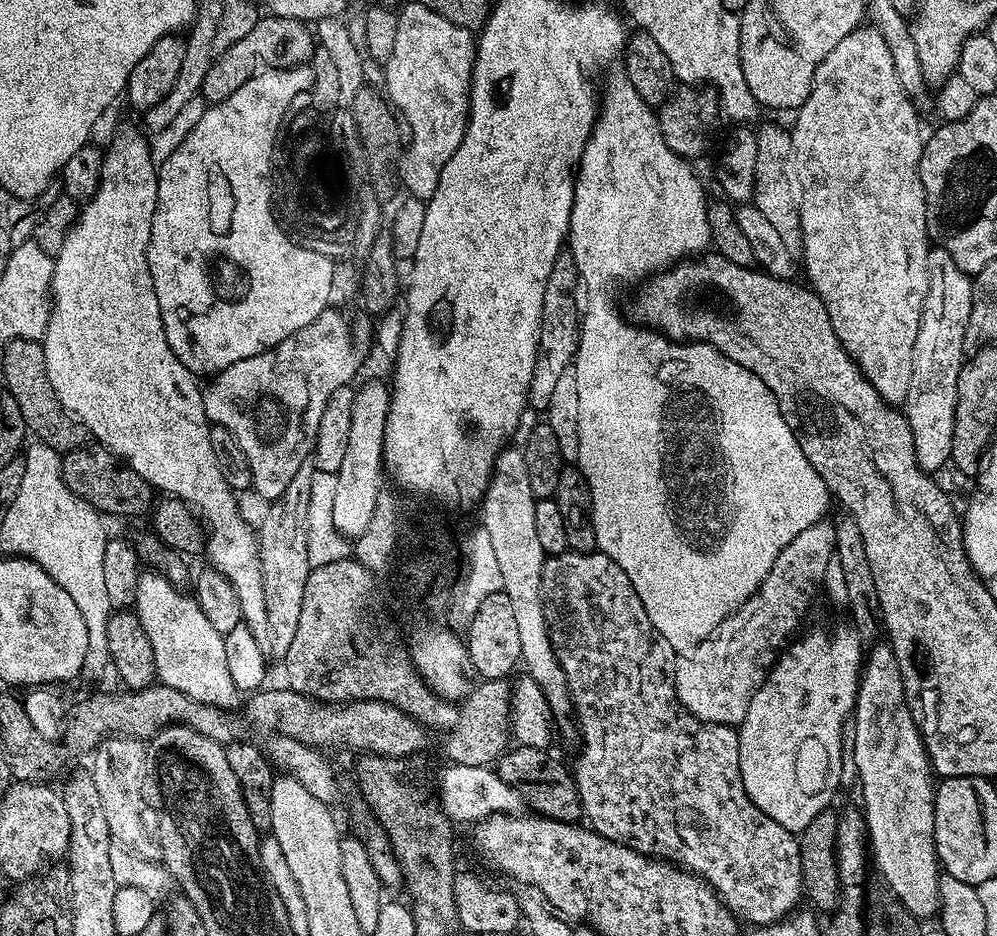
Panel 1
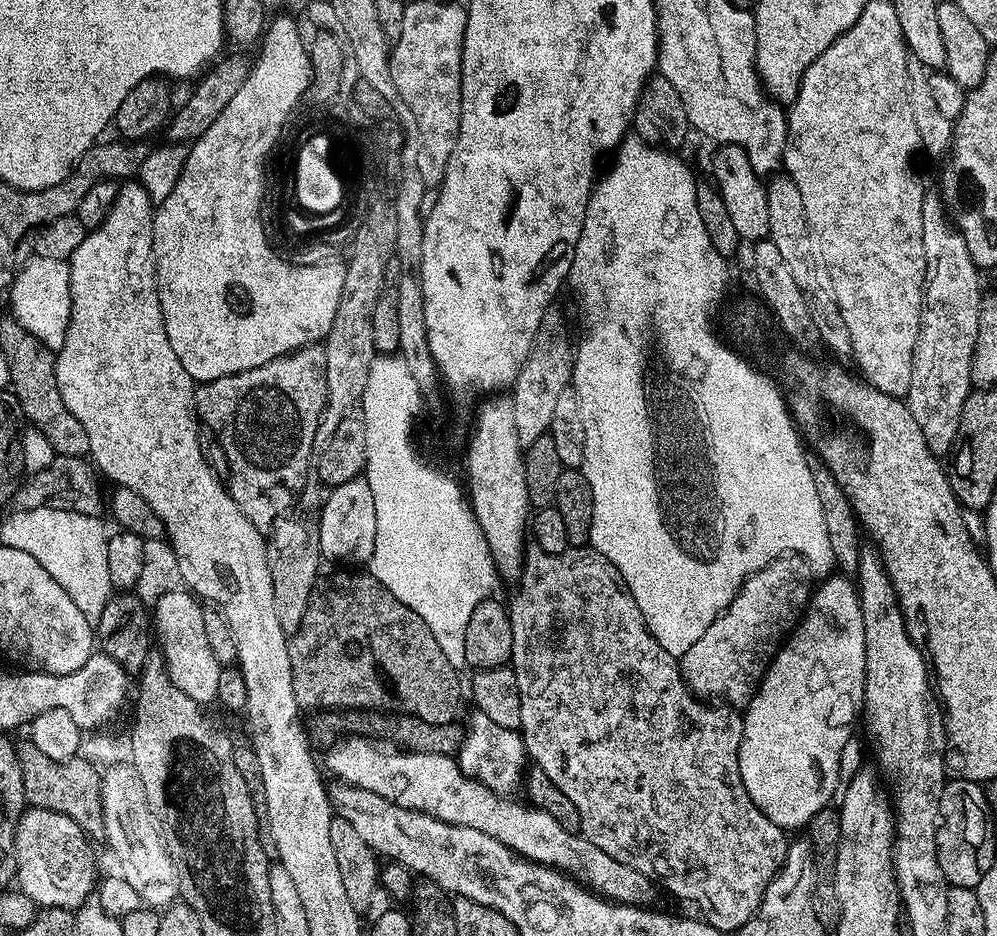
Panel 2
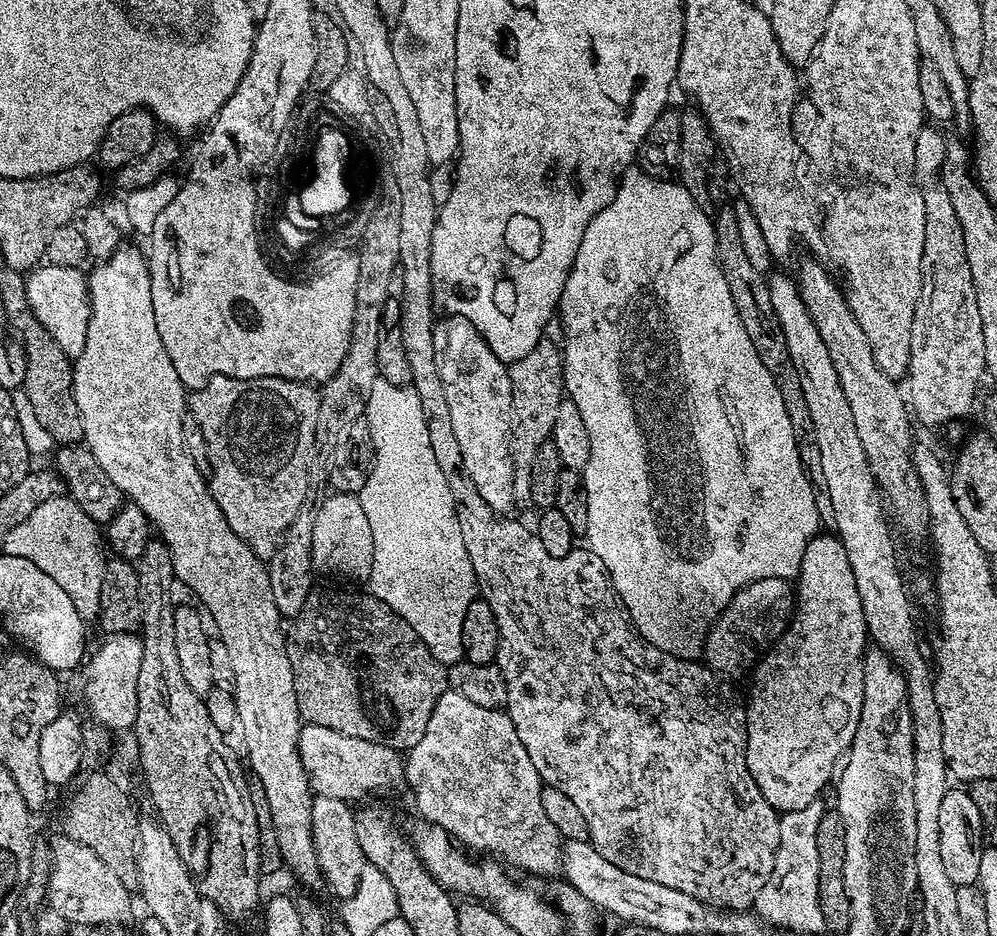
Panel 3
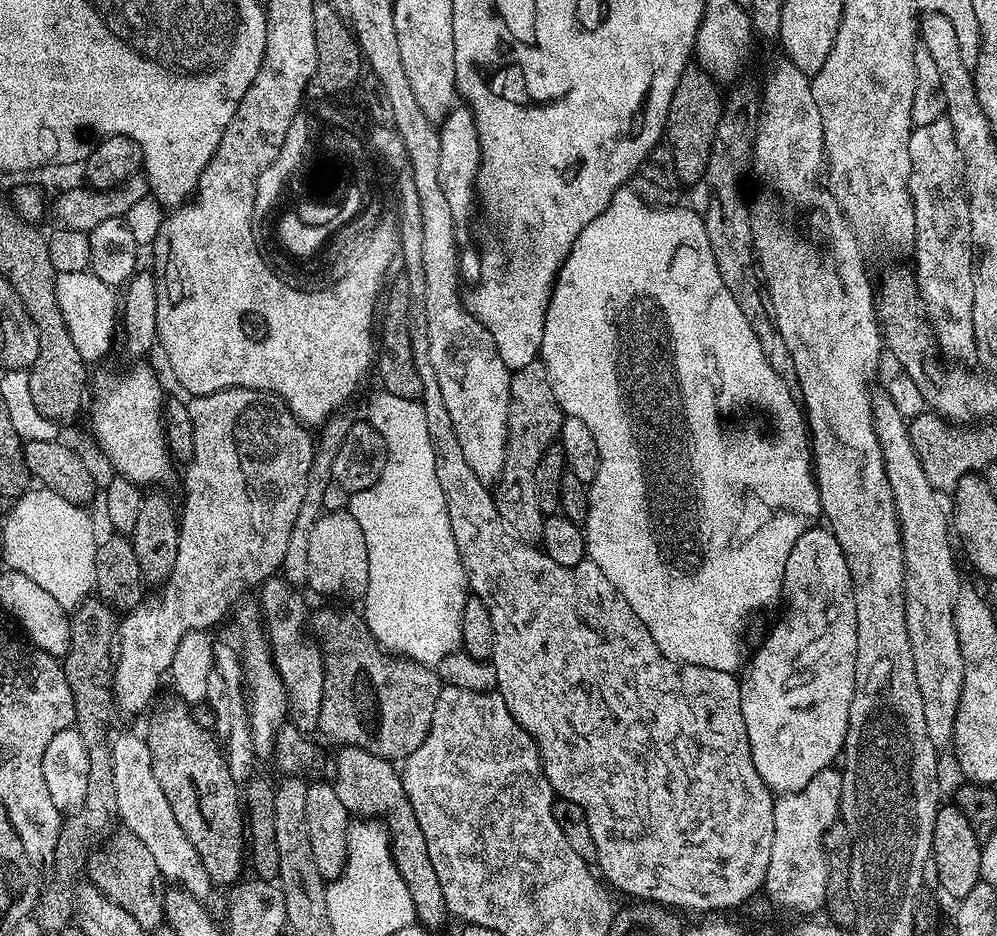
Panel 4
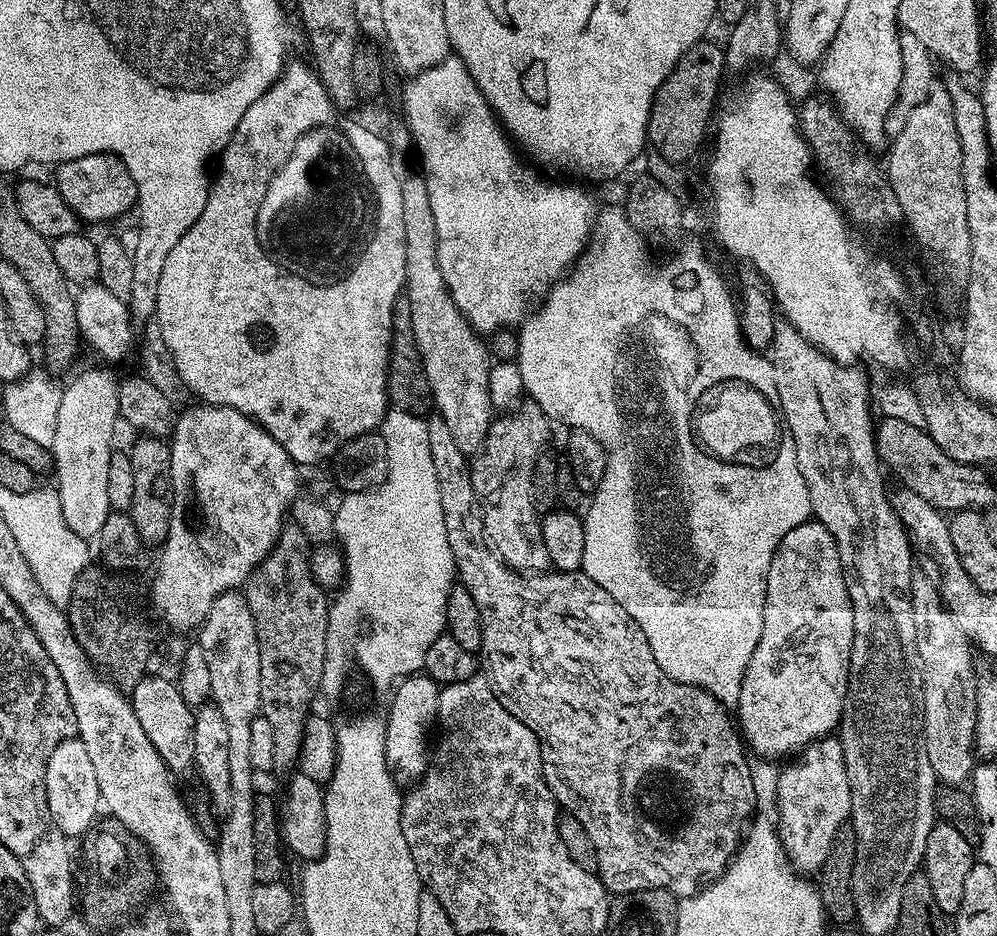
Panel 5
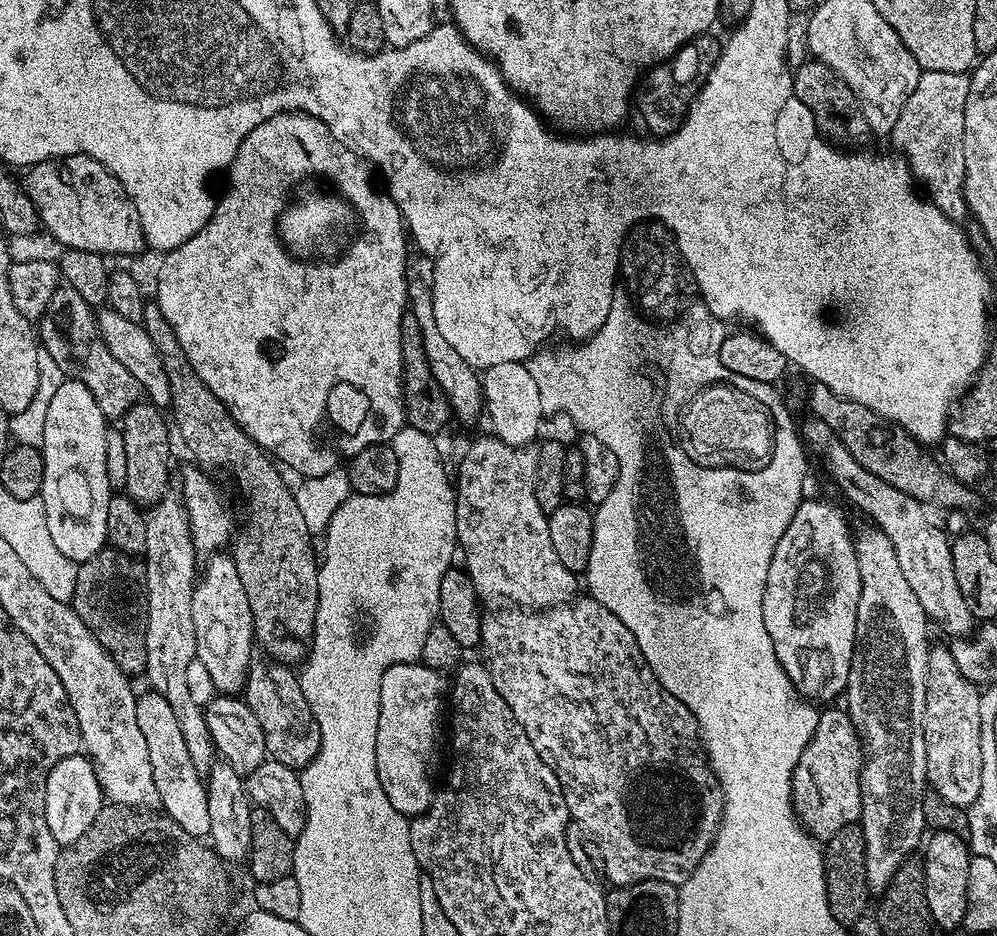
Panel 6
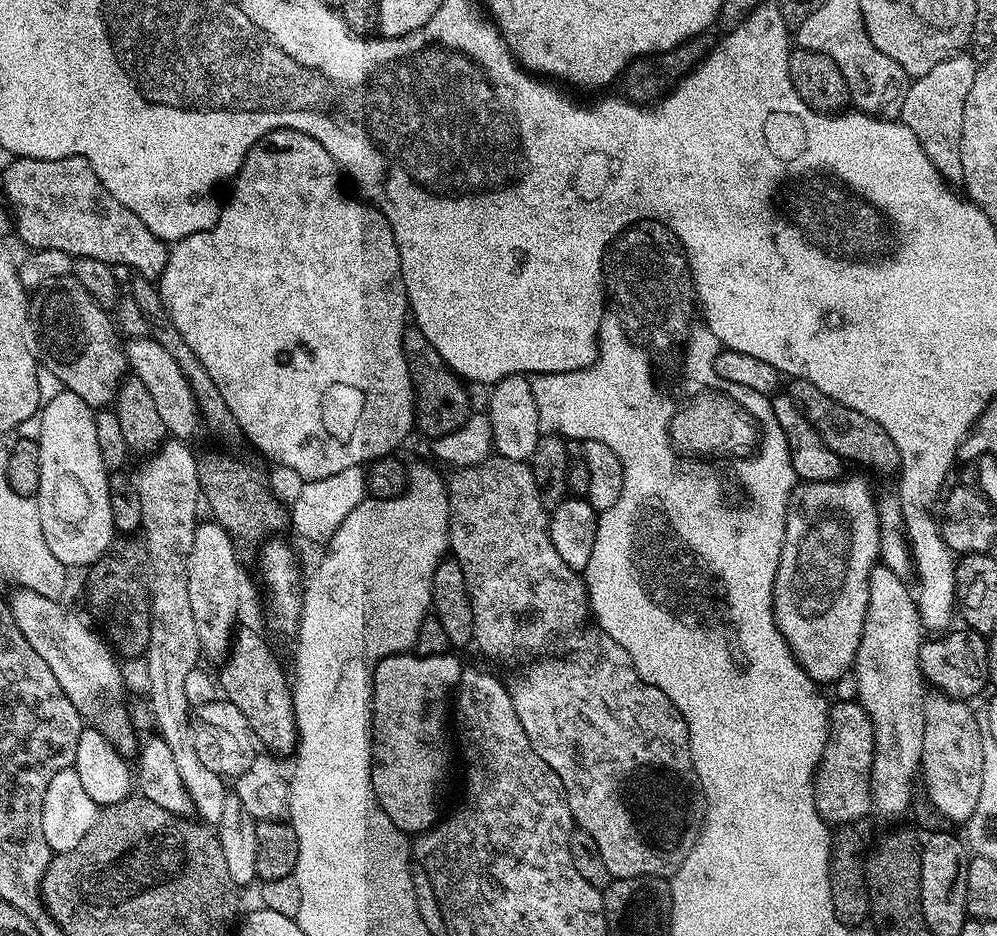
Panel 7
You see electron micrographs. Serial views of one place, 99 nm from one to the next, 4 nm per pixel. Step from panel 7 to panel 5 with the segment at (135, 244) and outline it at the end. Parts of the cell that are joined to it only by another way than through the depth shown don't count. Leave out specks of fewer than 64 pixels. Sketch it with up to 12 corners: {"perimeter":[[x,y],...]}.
{"perimeter":[[120,157],[65,160],[54,187],[81,221],[137,207]]}

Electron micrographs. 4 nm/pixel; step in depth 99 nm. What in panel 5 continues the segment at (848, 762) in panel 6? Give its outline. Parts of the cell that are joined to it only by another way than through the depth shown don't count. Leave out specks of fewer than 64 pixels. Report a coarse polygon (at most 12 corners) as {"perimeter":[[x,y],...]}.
{"perimeter":[[835,735],[815,740],[776,786],[793,869],[816,874],[851,817]]}

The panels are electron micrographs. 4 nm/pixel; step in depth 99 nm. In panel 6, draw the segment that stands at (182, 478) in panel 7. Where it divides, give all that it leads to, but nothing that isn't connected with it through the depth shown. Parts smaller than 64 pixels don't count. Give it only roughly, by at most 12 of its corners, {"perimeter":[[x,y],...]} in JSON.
{"perimeter":[[183,503],[146,516],[146,677],[170,704],[190,762],[214,745],[190,698],[198,553]]}

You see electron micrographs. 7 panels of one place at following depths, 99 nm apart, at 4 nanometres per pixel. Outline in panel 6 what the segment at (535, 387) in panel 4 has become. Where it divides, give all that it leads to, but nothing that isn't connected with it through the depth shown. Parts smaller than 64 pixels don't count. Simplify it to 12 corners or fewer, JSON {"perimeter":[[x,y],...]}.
{"perimeter":[[493,434],[454,472],[481,601],[577,595],[534,498],[536,453]]}

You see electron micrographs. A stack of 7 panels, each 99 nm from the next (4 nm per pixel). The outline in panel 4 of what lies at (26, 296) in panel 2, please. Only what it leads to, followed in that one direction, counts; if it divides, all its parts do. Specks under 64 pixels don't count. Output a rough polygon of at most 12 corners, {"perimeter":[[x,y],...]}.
{"perimeter":[[91,270],[56,278],[58,310],[85,364],[118,336],[117,289]]}

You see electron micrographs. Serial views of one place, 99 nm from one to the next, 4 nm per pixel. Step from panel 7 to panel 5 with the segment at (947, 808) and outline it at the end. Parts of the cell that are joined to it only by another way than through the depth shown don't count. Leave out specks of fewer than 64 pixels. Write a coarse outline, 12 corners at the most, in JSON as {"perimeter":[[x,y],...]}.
{"perimeter":[[912,577],[926,758],[964,786],[974,751],[974,648],[939,583]]}

